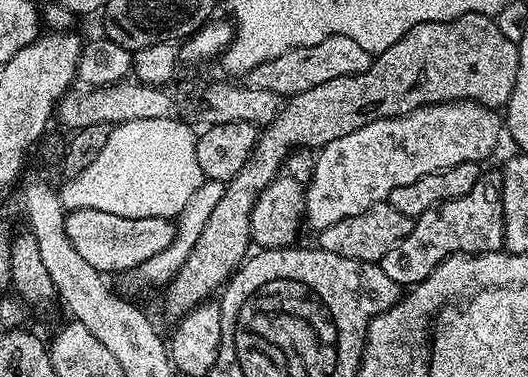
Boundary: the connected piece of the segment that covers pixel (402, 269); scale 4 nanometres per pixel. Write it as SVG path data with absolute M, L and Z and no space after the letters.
M485 171L482 172L475 187L471 187L471 191L467 195L463 195L459 199L444 201L442 205L431 207L427 211L423 211L423 215L416 217L413 230L399 243L395 243L395 247L391 247L391 251L387 251L387 255L381 257L379 264L383 271L387 271L387 275L392 281L403 287L412 287L418 285L420 281L427 280L431 271L435 271L435 267L439 267L448 257L453 257L456 253L496 253L504 244L505 220L503 219L501 175L497 171L493 171L493 173Z

